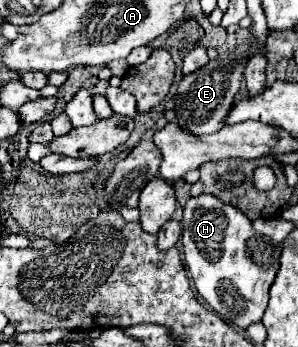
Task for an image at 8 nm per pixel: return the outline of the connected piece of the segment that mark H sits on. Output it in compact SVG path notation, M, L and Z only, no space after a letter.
M202 194L186 202L182 218L182 244L184 244L184 260L198 294L210 304L210 308L222 320L232 322L240 330L246 330L250 324L262 320L264 310L268 306L268 290L280 268L282 244L276 244L268 236L256 232L252 222L238 208L224 204L222 200L210 194Z

